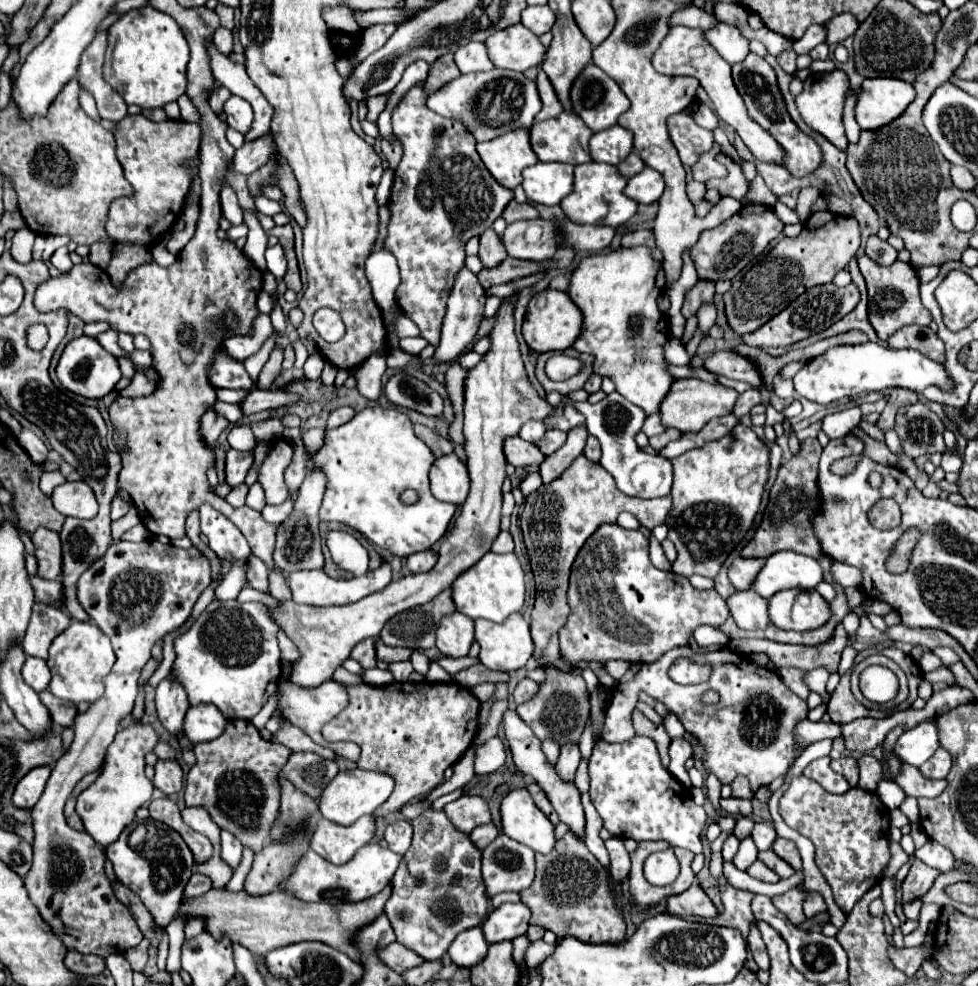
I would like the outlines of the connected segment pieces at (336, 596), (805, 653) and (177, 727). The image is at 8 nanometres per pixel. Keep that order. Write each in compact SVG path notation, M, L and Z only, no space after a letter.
M382 564L378 570L372 570L362 576L354 576L352 580L332 580L324 570L298 570L288 576L288 586L292 592L292 600L308 606L336 606L336 604L352 604L360 598L384 590L392 580L390 564Z
M842 624L836 628L832 640L820 646L792 646L792 644L778 644L772 640L730 640L732 650L740 650L740 654L750 652L764 652L776 670L782 668L798 668L798 670L814 670L826 668L830 674L838 670L840 652L846 646L846 632Z
M166 676L156 686L156 708L158 708L158 718L162 726L168 728L170 734L176 734L182 730L184 714L188 712L190 702L188 702L188 696L184 694L184 688Z

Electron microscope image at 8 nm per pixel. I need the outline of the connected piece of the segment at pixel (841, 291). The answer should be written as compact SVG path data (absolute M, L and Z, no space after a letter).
M822 284L822 286L814 286L808 292L804 292L800 298L796 298L788 308L784 308L778 316L774 316L770 322L766 322L762 328L758 328L756 332L744 334L744 342L748 346L756 346L756 348L764 348L764 346L774 346L774 348L782 348L782 346L790 346L794 342L800 342L812 334L820 334L824 332L828 326L832 326L834 322L842 320L848 312L852 312L856 308L860 300L860 292L854 284L846 286L846 288L838 288L834 284Z

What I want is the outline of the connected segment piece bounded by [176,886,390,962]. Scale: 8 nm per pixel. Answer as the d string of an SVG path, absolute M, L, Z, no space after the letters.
M390 886L364 902L332 906L326 902L318 904L300 902L298 898L292 898L292 894L278 890L256 898L246 890L230 892L222 888L222 890L208 890L208 894L202 894L200 898L184 898L180 910L176 912L176 918L184 920L202 918L204 930L216 934L216 938L226 936L232 944L242 944L256 956L264 956L274 948L288 946L300 940L316 940L348 954L352 960L358 962L358 950L352 946L352 938L356 930L360 930L364 924L372 922L378 914L384 912L384 902L388 900L388 896L390 896Z

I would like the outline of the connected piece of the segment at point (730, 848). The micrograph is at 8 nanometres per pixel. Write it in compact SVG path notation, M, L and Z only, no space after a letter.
M735 835L729 836L722 846L722 856L725 861L732 861L735 856L740 840Z

